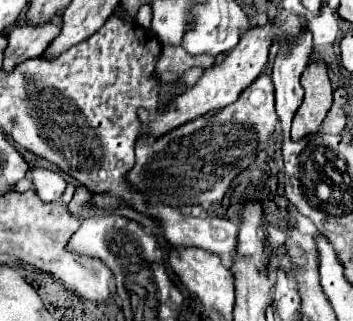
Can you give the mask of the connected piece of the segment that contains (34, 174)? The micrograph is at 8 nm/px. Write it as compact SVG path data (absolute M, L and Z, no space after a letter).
M39 167L31 169L31 183L33 183L33 191L37 193L37 197L47 203L61 199L67 187L59 171L49 171L49 169L39 169Z

